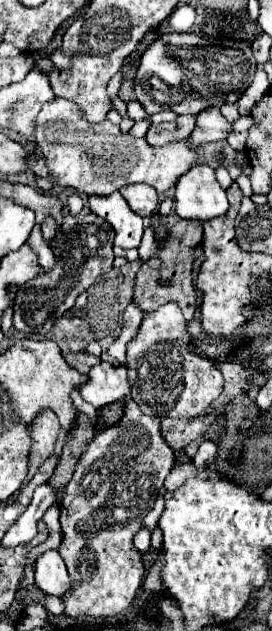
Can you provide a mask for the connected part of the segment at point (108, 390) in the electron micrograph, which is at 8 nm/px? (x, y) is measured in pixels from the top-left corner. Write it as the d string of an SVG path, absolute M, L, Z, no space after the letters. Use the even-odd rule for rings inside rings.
M98 363L88 373L88 381L78 387L84 401L92 403L96 409L124 399L130 391L126 367L112 365L112 363Z

